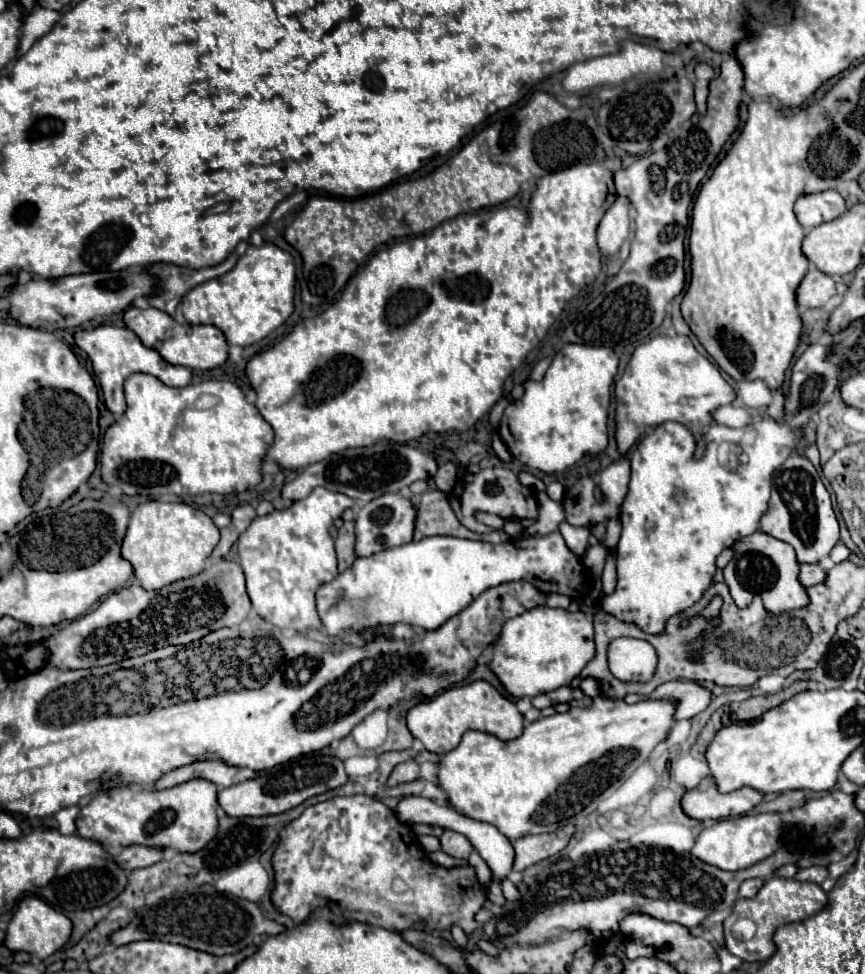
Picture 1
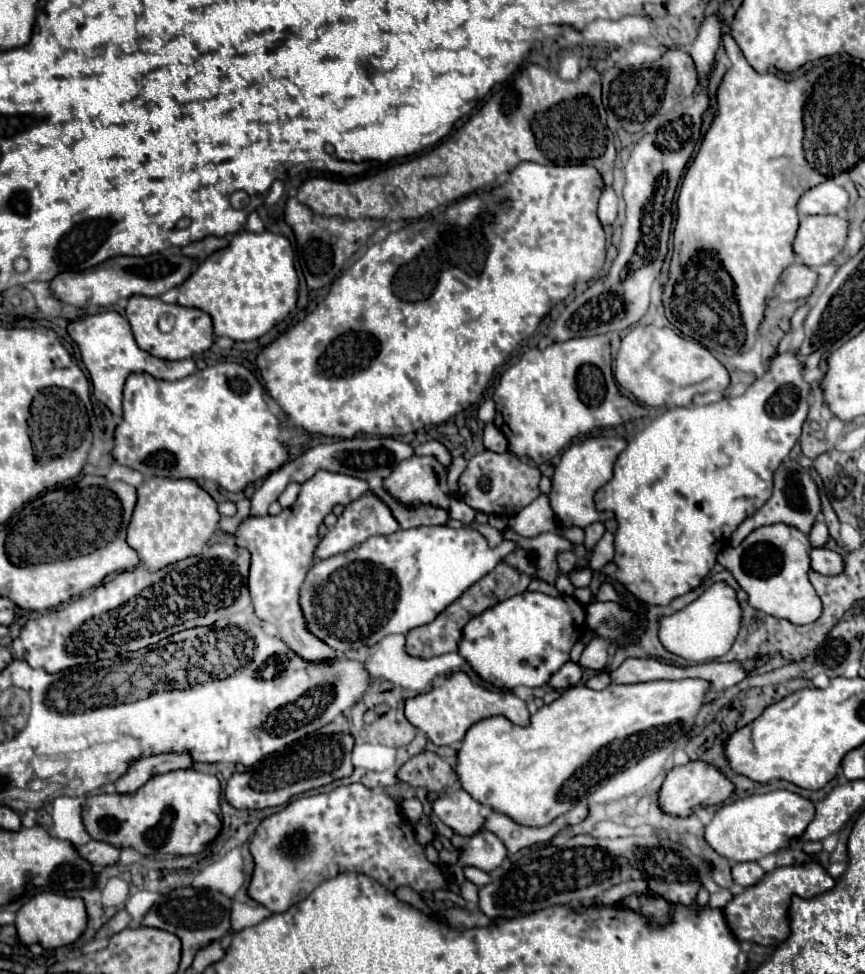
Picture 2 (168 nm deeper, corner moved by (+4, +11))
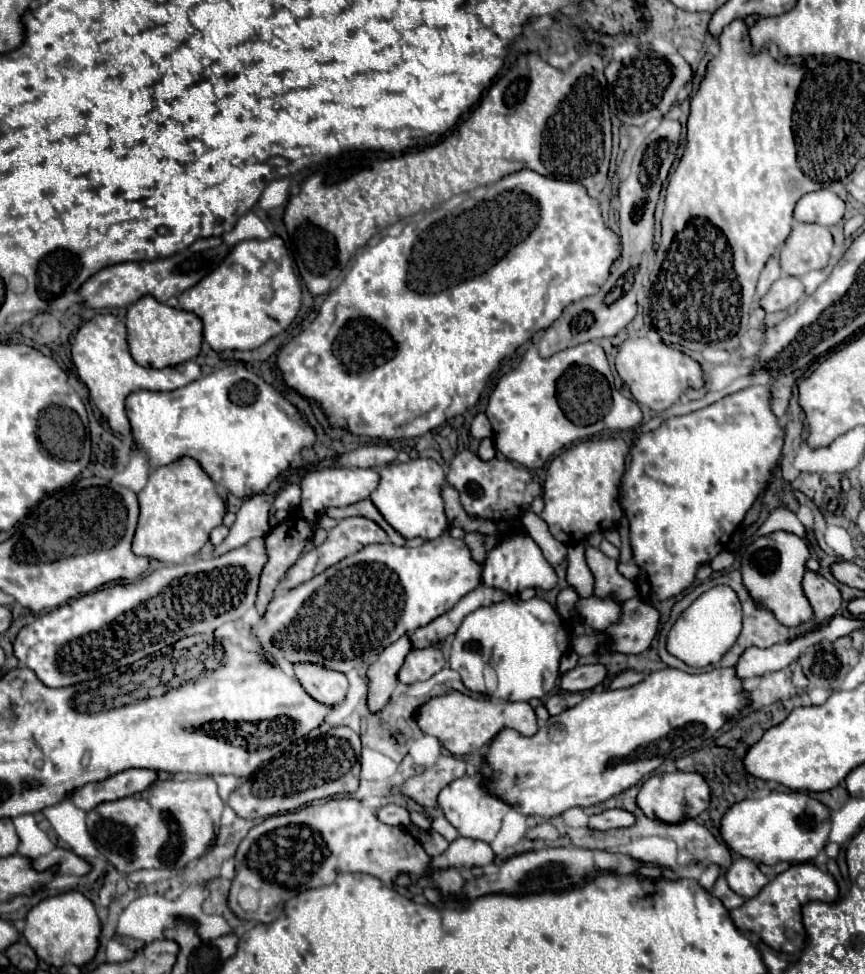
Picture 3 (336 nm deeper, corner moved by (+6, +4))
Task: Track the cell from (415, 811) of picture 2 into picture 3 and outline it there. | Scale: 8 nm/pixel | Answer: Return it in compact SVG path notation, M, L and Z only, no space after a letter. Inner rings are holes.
M386 805L378 809L380 821L388 823L388 825L396 825L396 827L406 827L410 825L410 813L406 807L398 807L398 805Z

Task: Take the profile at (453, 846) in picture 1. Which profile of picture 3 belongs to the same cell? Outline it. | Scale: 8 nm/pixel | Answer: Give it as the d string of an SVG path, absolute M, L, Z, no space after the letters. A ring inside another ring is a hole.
M476 771L476 775L472 777L462 777L462 779L456 779L452 781L448 787L444 787L438 795L438 805L444 813L444 817L456 827L456 831L462 835L462 837L470 837L470 839L480 839L480 841L486 841L486 843L492 843L498 829L500 829L500 823L502 823L502 817L512 809L510 805L506 805L504 801L498 801L498 797L492 797L484 791L484 771Z

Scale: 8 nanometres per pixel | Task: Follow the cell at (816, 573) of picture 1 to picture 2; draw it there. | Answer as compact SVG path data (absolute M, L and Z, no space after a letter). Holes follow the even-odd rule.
M812 548L810 560L812 560L812 570L816 570L820 574L826 574L826 576L840 574L842 568L844 568L842 554L834 552L834 550L828 550L828 548Z

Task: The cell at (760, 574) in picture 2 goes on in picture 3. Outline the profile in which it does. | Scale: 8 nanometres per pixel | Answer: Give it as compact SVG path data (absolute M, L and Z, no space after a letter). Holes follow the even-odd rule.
M774 531L766 537L758 537L742 555L740 573L742 573L744 587L748 589L756 605L760 609L774 613L774 617L784 627L798 627L814 619L812 605L806 599L802 589L802 577L806 573L808 559L810 559L810 549L806 541L786 531Z

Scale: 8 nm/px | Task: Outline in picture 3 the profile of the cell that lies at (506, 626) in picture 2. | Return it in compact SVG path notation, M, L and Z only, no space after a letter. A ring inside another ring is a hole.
M514 595L504 603L480 607L464 617L464 623L456 631L450 645L448 665L460 673L466 689L474 693L486 693L494 699L530 701L534 697L544 697L556 687L560 675L560 659L568 649L570 629L558 611L540 597L522 601ZM486 663L494 667L498 677L494 691L488 691L484 683L482 667Z

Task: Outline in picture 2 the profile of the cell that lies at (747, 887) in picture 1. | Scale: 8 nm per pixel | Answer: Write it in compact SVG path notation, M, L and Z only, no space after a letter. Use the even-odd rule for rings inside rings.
M736 862L732 866L732 878L734 878L734 882L744 886L744 888L752 886L754 882L760 882L764 874L766 872L756 862Z

